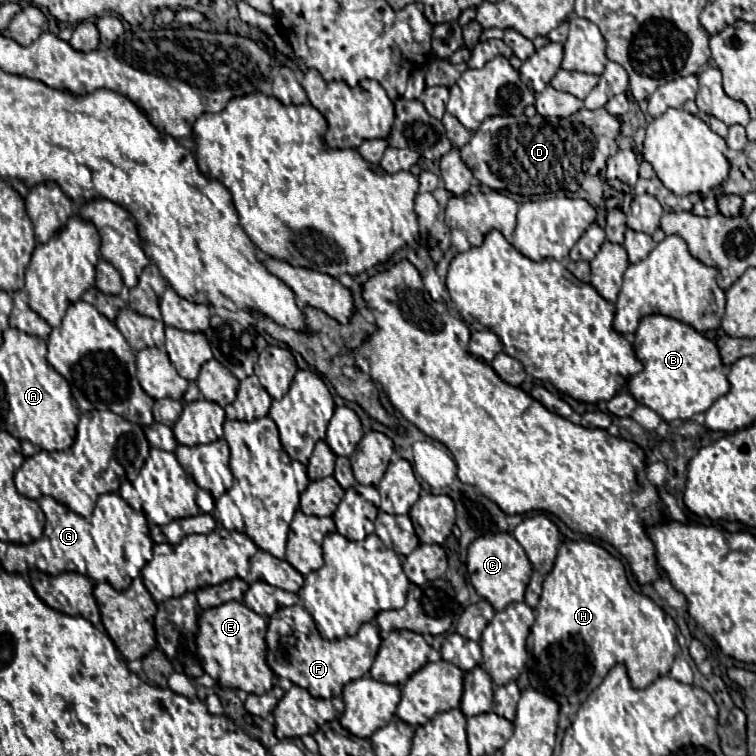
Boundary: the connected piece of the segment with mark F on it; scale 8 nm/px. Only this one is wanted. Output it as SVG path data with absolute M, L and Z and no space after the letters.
M296 604L280 608L268 620L268 666L276 676L288 678L316 698L340 698L342 688L348 682L358 680L370 672L380 642L380 630L370 622L366 622L356 636L348 636L344 640L324 640L306 608Z

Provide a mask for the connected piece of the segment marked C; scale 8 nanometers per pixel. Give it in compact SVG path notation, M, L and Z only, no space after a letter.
M492 534L476 538L468 548L468 574L476 592L486 598L494 610L504 610L510 602L524 602L524 592L532 574L532 564L524 548L510 534Z

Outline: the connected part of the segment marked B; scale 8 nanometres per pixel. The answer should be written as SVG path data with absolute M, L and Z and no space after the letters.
M650 314L640 320L640 326L634 334L634 354L642 362L642 372L634 374L628 378L626 388L630 394L636 398L638 404L644 404L652 408L662 420L672 422L672 420L688 420L698 412L706 412L712 402L716 402L720 396L724 396L730 388L728 378L726 378L726 368L720 360L718 348L712 340L708 340L704 334L696 332L692 326L678 322L674 318L662 316L662 314Z

